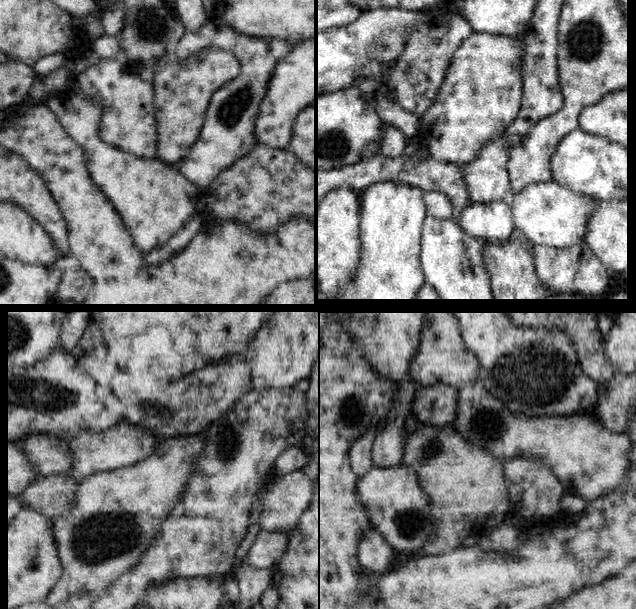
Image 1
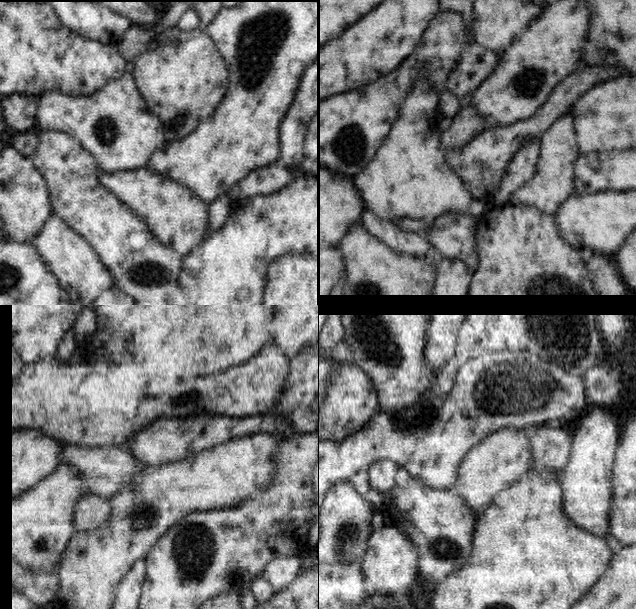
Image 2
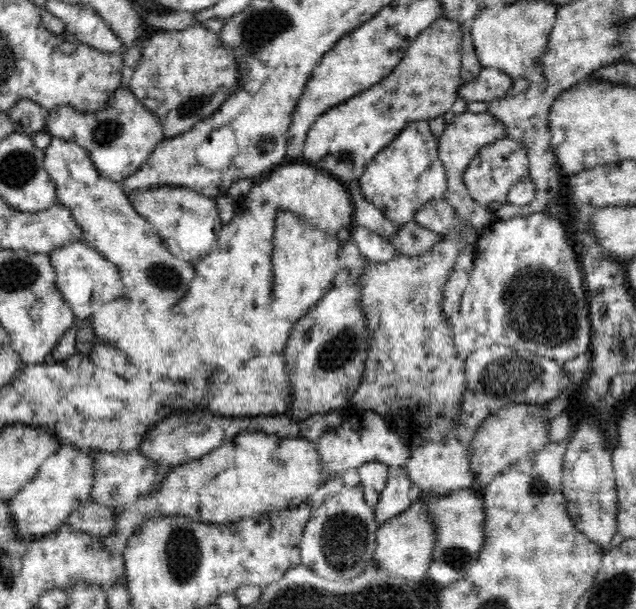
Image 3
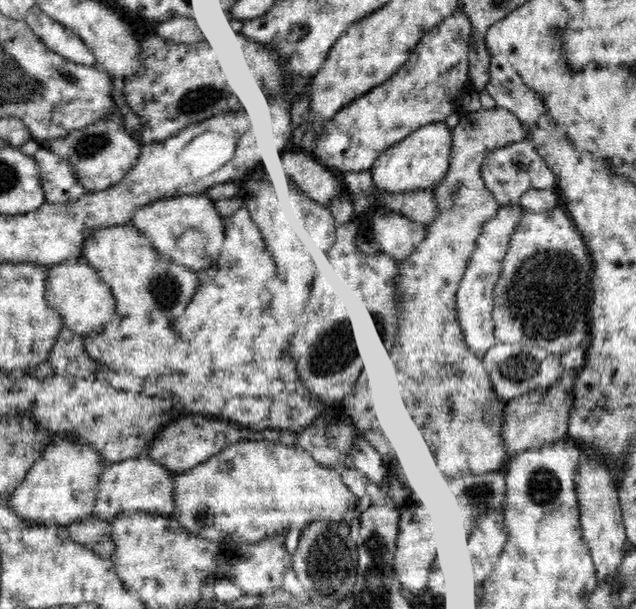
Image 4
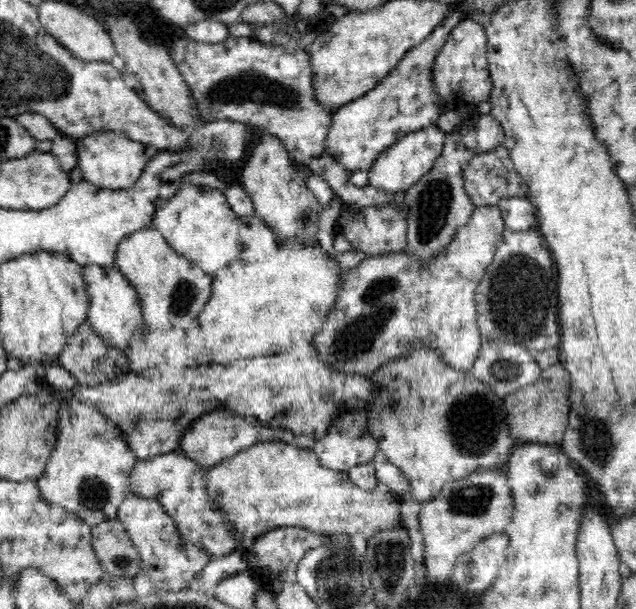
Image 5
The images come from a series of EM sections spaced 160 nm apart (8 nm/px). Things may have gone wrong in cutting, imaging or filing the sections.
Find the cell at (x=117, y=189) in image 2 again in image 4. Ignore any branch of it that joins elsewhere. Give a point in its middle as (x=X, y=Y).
(x=187, y=228)

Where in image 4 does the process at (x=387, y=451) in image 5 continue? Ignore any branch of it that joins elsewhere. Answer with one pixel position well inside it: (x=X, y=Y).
(x=436, y=395)

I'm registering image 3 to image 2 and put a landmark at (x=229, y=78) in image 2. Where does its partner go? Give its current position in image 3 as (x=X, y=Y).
(x=230, y=76)

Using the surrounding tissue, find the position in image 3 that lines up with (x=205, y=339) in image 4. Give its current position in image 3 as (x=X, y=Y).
(x=217, y=334)

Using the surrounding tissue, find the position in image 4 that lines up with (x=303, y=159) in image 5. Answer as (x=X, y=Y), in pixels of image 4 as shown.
(x=310, y=156)

